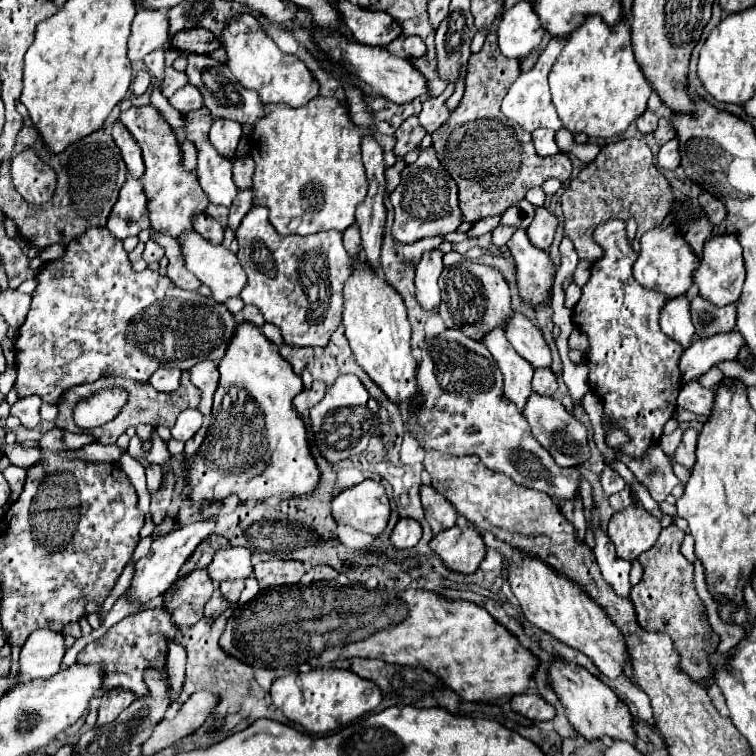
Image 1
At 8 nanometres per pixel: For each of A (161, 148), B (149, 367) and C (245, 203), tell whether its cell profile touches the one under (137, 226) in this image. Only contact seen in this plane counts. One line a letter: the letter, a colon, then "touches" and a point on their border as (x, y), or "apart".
A: touches (146, 204)
B: touches (113, 234)
C: apart

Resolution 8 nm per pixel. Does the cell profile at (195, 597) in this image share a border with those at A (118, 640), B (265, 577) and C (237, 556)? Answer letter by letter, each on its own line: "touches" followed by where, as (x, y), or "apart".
A: touches (170, 616)
B: apart
C: touches (208, 574)

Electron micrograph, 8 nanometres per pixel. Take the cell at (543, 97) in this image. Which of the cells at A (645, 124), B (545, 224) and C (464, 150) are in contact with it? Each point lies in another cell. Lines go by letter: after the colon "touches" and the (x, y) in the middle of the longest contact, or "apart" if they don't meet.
A: apart
B: apart
C: touches (509, 118)

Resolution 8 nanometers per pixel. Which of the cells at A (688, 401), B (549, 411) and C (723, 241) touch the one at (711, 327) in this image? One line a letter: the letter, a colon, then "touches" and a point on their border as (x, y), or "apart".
A: apart
B: apart
C: touches (713, 304)

